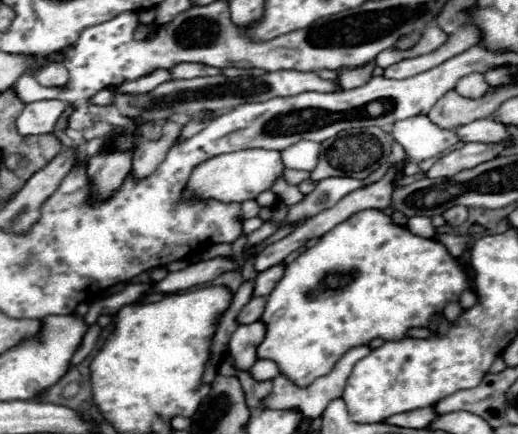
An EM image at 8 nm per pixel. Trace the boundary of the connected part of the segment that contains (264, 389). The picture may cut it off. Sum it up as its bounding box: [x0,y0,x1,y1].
[237,371,271,409]

